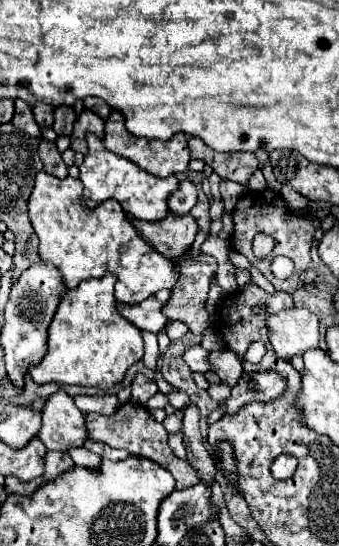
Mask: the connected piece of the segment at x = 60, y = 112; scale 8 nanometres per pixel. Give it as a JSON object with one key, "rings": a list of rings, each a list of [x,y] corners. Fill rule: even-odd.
{"rings":[[[55,107],[55,123],[53,123],[53,129],[55,129],[57,135],[71,135],[73,121],[75,121],[73,107]]]}

